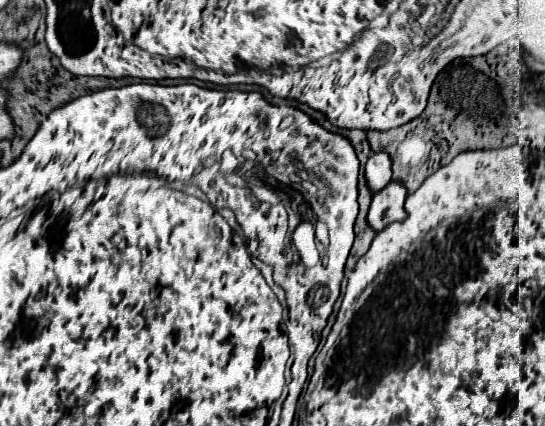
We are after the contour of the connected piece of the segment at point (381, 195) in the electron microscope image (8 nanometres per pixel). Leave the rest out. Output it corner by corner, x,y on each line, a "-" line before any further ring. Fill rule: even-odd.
391,181
385,191
379,191
369,207
369,225
375,231
381,231
391,221
399,221
405,217
405,199
407,189
401,181

